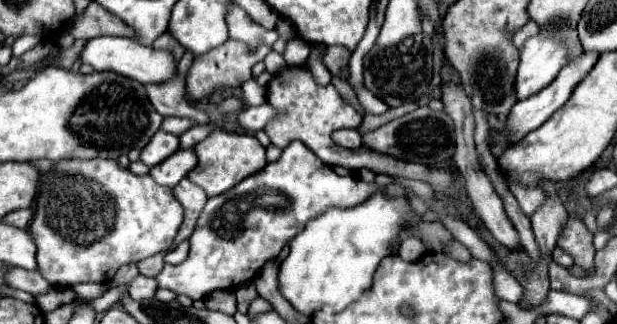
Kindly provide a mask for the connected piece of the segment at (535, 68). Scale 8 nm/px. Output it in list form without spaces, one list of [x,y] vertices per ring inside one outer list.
[[[538,34],[526,40],[520,50],[520,66],[516,72],[516,96],[524,100],[544,90],[546,84],[558,76],[558,72],[566,66],[566,44],[546,38]]]

